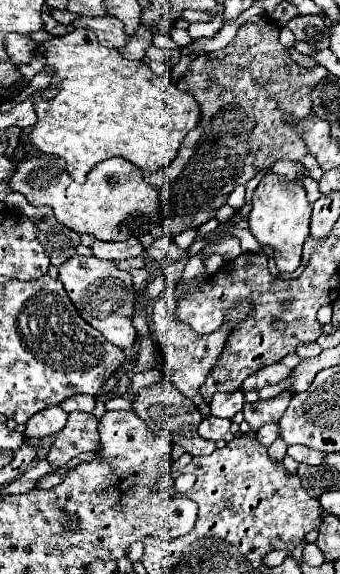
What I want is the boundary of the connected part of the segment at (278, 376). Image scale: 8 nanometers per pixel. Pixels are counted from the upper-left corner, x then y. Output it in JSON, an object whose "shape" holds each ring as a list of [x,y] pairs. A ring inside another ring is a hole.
{"shape":[[[273,363],[269,367],[263,367],[261,371],[249,375],[249,379],[245,379],[245,383],[243,383],[243,391],[259,391],[267,385],[275,385],[275,383],[287,379],[289,373],[291,373],[291,369],[285,367],[283,363]]]}

